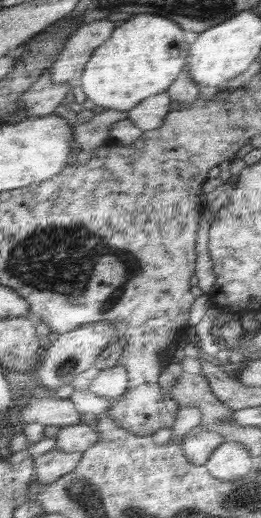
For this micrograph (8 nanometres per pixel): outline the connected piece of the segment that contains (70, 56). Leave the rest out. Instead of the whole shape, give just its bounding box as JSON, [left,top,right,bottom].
[50,18,115,86]

